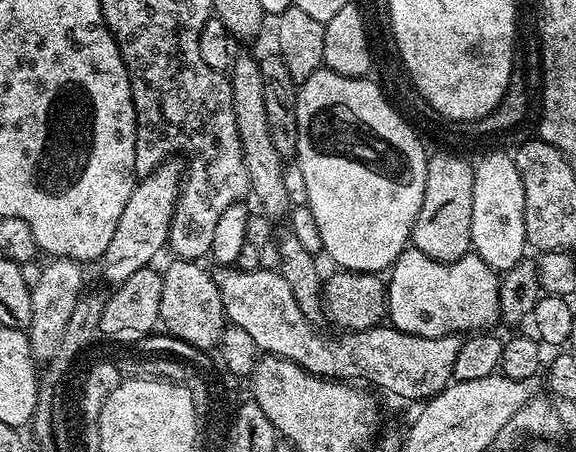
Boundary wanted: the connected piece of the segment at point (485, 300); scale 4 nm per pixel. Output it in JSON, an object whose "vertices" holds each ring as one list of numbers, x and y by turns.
{"vertices":[[411,247,401,251,398,259,392,264,392,268,386,277,388,287,388,315,387,320,392,328,400,329,403,333,410,335,418,335,419,337,446,337,449,335,468,335,473,331,488,331,493,328,492,324,500,321,500,277,497,270,494,270,486,264,481,257,477,257,475,252,470,251,462,259,457,261,439,261,438,259,430,259,430,255,422,255,422,251]]}

